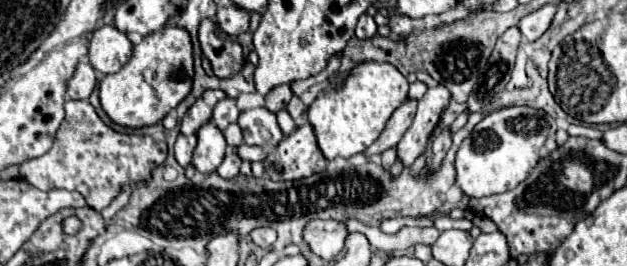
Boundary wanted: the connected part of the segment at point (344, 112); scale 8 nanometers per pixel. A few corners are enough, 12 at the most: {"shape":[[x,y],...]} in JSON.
{"shape":[[389,62],[337,72],[309,108],[327,160],[367,150],[407,100]]}

